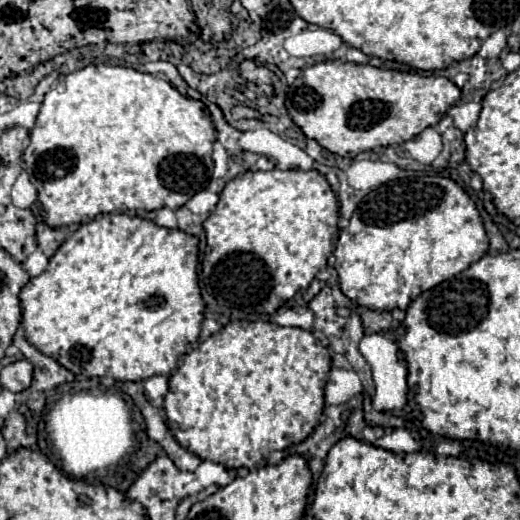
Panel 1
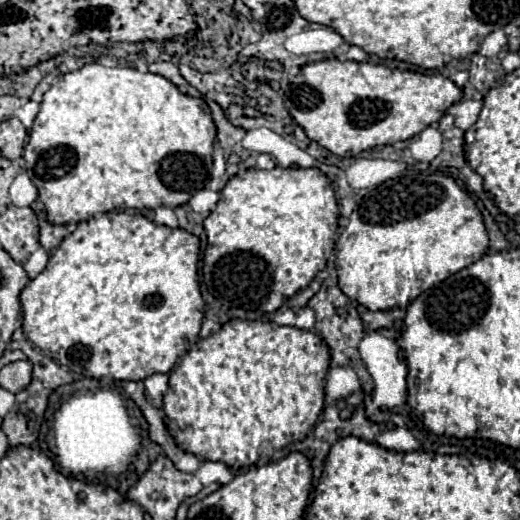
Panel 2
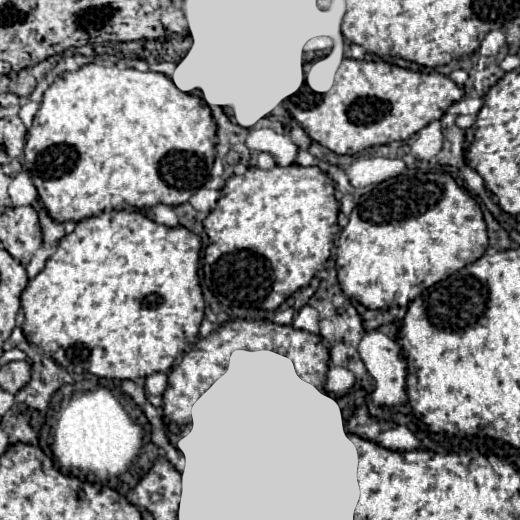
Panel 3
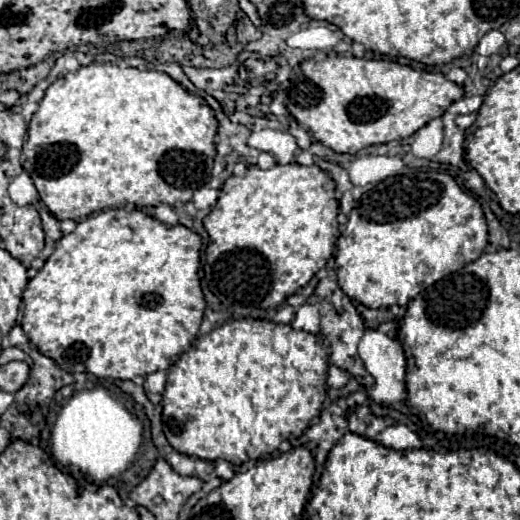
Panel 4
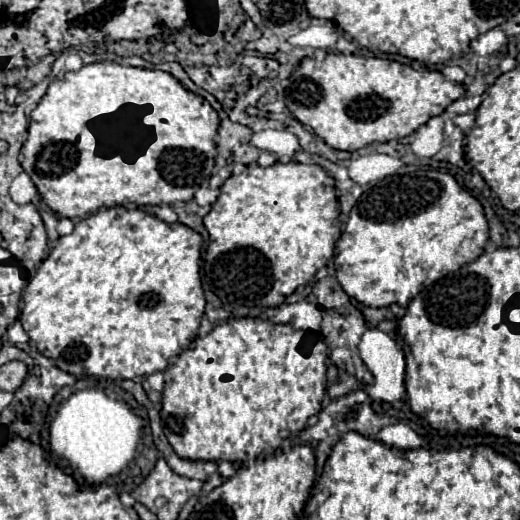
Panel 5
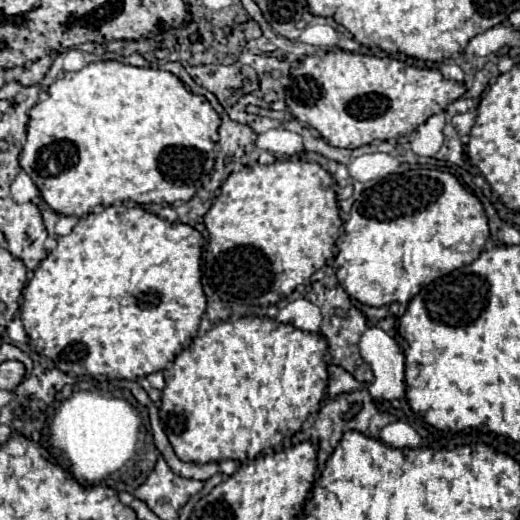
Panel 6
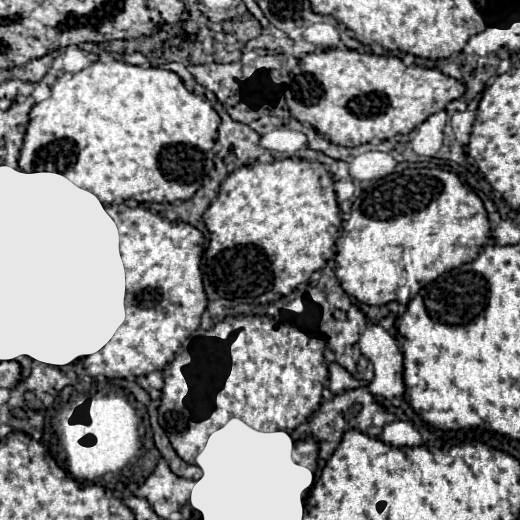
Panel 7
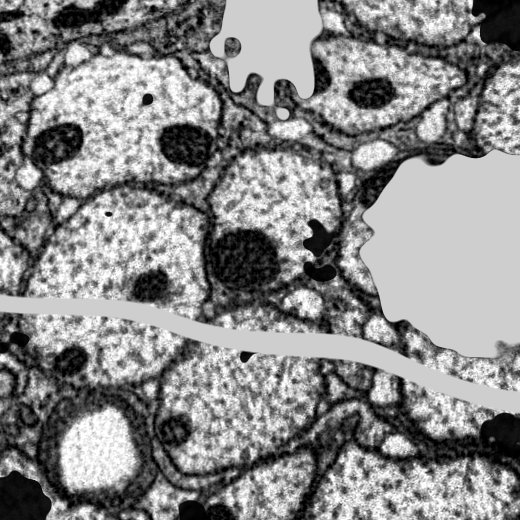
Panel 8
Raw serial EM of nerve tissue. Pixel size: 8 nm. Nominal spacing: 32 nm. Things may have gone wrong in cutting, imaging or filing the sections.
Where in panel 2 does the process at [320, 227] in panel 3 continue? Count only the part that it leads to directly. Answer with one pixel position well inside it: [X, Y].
[273, 231]

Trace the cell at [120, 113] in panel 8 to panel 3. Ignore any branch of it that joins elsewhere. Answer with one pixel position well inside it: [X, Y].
[107, 138]

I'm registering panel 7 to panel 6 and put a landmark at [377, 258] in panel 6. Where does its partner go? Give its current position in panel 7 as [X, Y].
[377, 258]

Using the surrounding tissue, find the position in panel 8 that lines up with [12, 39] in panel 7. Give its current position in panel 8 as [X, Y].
[13, 35]

